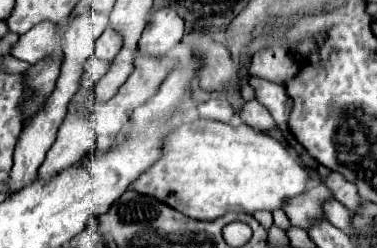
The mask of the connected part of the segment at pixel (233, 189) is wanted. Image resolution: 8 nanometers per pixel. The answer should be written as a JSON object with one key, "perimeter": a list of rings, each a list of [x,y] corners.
{"perimeter":[[[197,119],[193,123],[185,123],[175,129],[165,147],[165,155],[135,183],[133,189],[145,195],[153,195],[155,199],[169,203],[173,209],[201,221],[223,217],[225,213],[247,213],[255,211],[275,211],[283,209],[283,205],[301,193],[307,191],[309,173],[307,169],[295,161],[287,149],[271,135],[253,131],[245,123],[219,123],[219,121],[203,121]]]}

